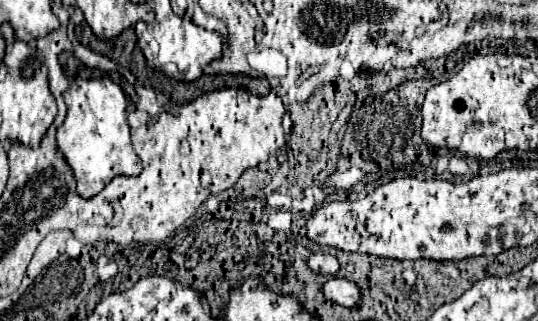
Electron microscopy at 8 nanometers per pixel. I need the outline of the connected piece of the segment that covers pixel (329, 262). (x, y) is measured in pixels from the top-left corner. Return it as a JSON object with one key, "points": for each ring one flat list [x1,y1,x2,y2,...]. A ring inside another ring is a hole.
{"points":[[312,253,308,257,308,267,314,273,324,273,324,275,336,275,336,271,340,269,340,263,336,257,332,255,324,255,324,253]]}

